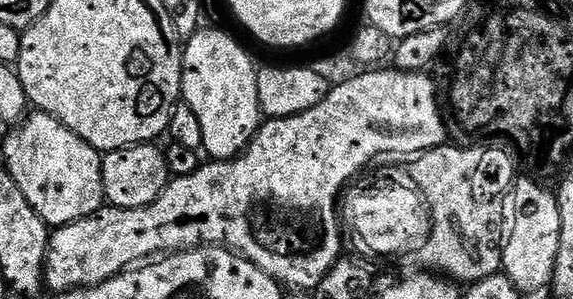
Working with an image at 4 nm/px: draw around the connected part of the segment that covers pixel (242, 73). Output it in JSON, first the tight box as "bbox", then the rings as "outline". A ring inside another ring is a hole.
{"bbox":[182,27,264,161],"outline":[[[203,27],[191,40],[185,41],[182,49],[182,100],[200,122],[202,148],[211,161],[232,160],[242,155],[258,133],[264,120],[258,101],[258,74],[253,58],[228,33],[218,28]]]}

